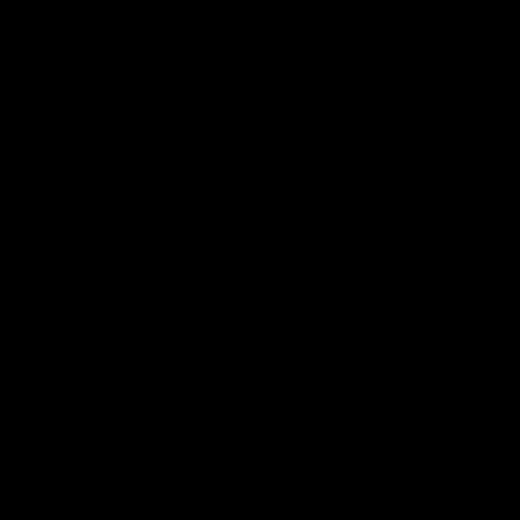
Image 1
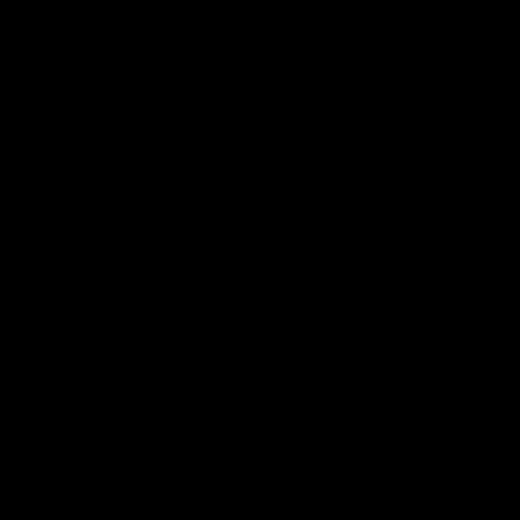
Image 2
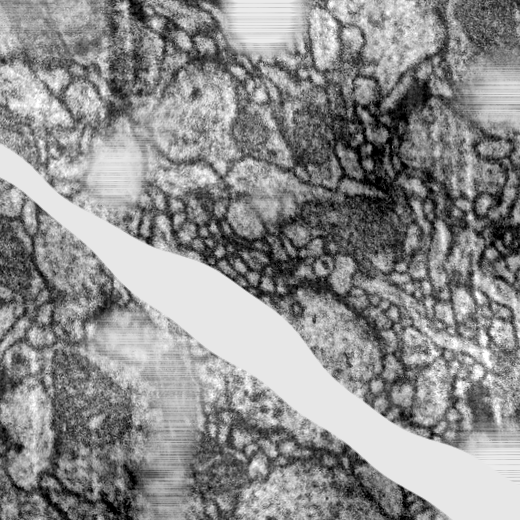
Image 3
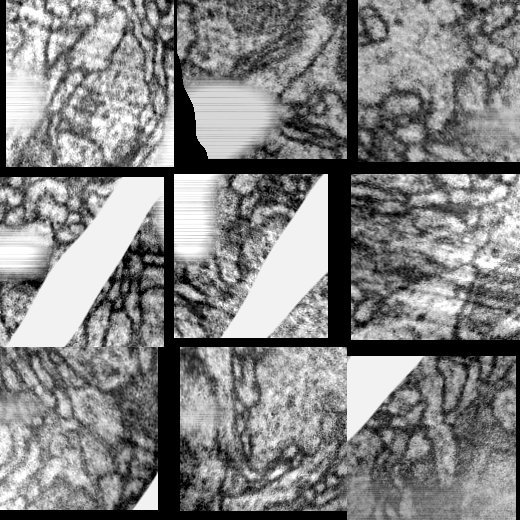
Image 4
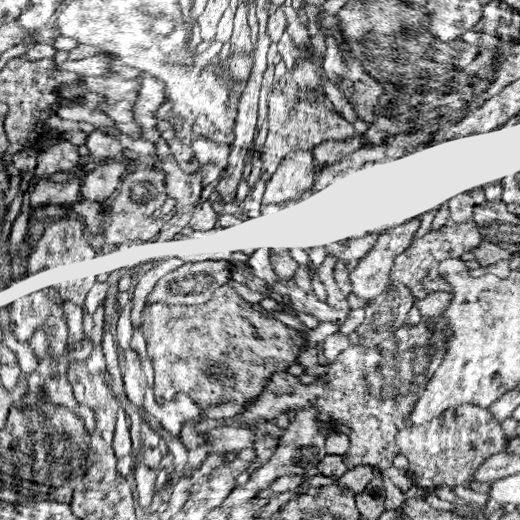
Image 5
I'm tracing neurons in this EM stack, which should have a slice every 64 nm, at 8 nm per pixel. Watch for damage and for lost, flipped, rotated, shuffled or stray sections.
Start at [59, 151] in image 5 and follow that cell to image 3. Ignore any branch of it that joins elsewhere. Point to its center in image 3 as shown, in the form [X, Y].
[467, 246]

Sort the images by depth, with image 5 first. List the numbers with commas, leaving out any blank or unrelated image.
5, 4, 3

